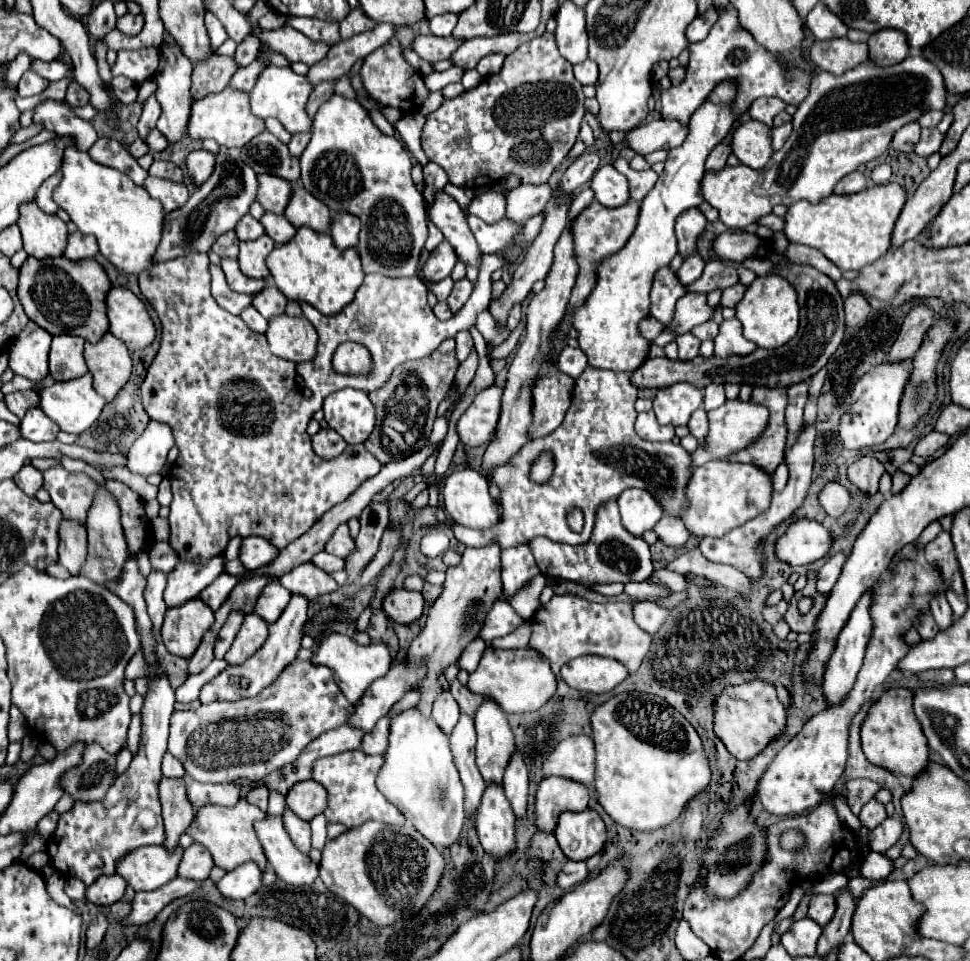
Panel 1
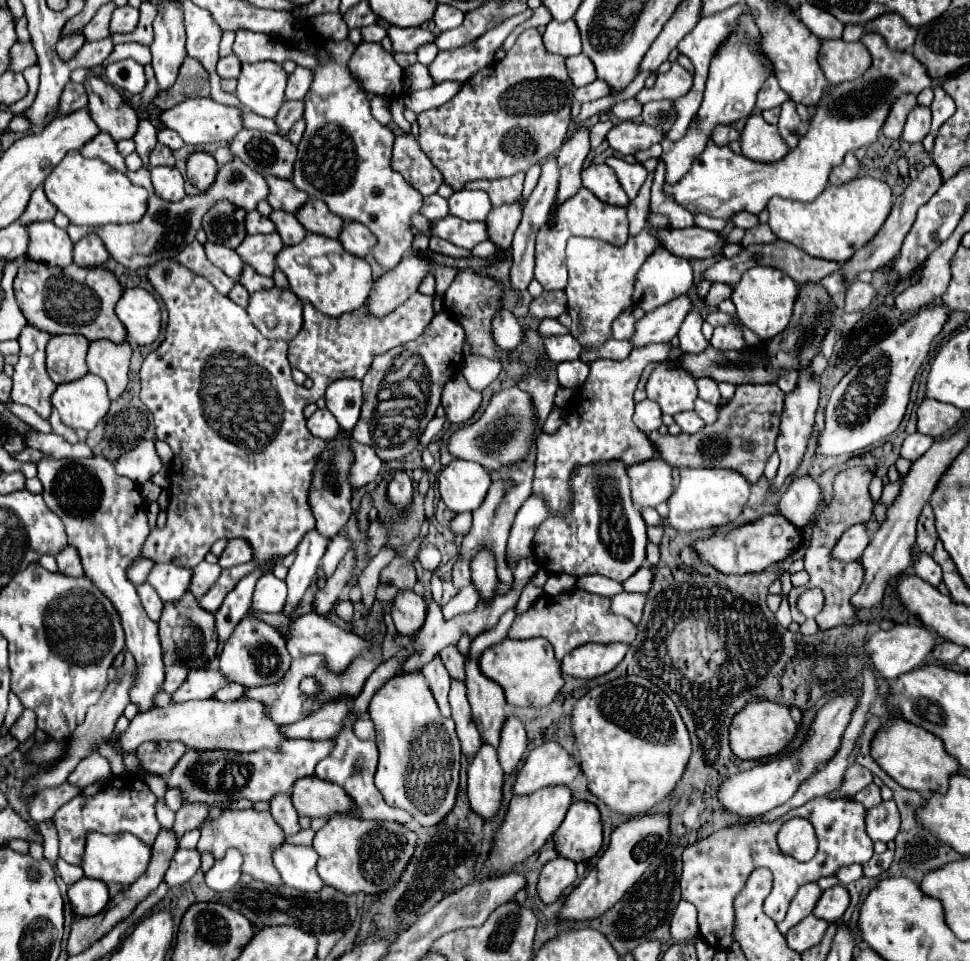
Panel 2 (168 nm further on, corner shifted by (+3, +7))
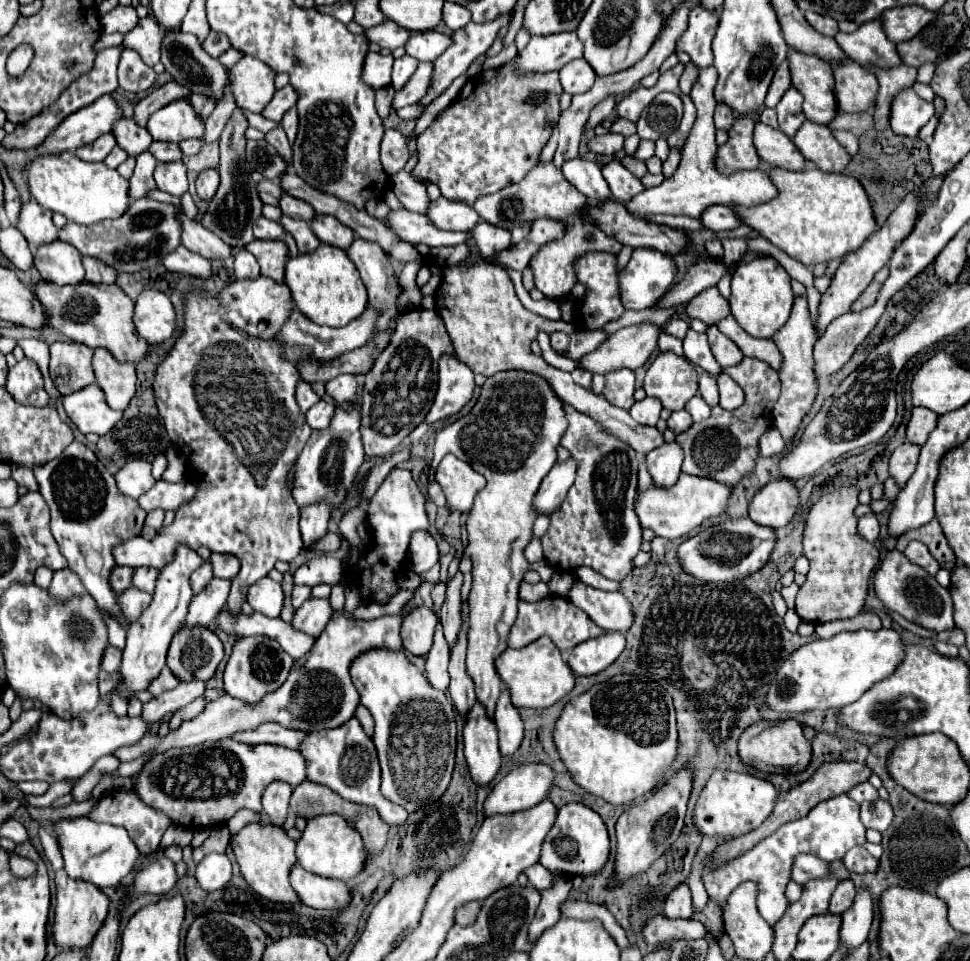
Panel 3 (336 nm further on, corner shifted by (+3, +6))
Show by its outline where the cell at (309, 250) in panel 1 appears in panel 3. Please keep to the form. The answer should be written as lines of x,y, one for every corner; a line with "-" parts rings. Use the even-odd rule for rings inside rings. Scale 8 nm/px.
324,243
314,253
304,253
288,261
286,285
292,291
296,307
318,325
344,327
360,317
368,305
366,287
360,279
356,265
350,261
346,251

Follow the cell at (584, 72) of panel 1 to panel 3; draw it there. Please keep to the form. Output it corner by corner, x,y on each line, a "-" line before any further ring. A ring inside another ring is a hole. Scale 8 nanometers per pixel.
576,59
564,65
564,69
560,69
562,89
570,95
590,91
590,87
594,85
594,79
596,79
596,73
584,59

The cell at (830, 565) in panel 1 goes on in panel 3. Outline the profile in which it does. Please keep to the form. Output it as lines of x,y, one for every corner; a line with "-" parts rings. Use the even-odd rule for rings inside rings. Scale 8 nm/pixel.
868,513
868,515
858,519
858,533
866,541
872,541
872,543
878,539
878,519
874,513

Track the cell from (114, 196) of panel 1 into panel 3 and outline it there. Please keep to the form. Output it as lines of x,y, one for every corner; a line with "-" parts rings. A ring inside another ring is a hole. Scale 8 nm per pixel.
66,151
60,155
34,157
28,167
28,189
30,195
54,213
64,215
68,221
92,225
104,219
116,219
128,209
128,181
120,177
116,169
108,169
104,163
88,163

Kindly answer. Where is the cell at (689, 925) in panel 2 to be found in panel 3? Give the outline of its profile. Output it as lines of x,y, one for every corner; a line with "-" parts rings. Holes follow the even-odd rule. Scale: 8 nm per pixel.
680,883
670,891
670,895
664,899
664,915
670,919
682,917
688,919
692,915
692,897
686,883

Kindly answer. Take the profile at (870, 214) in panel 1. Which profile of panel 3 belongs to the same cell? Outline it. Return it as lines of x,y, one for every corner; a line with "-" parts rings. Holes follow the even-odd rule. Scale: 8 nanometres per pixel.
812,163
798,173
768,167
768,175
778,189
778,195
772,201
756,207
732,205
732,209
744,225
756,229
762,237
804,265
842,259
846,253
856,251
876,231
868,195
854,177
844,173
824,173

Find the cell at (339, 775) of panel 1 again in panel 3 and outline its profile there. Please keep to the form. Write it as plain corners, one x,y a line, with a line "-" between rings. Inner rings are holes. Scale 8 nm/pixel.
352,717
350,721
346,721
344,725
340,725
336,729
328,729
328,731
320,731
320,733
308,733
304,737
304,741
300,743
298,751
304,755
306,779
308,781
316,781
320,785
330,787
332,791
336,791
346,801
378,809
380,817
388,825
396,827
408,819
408,813
400,805
388,801
380,793
380,765
378,765
376,749
374,749
372,739
362,731
360,721
356,717

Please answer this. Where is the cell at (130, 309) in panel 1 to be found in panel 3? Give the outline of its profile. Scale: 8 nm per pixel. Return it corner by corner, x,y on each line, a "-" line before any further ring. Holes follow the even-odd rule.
146,289
136,301
134,323
138,333
150,343
164,343
176,331
176,311
162,291

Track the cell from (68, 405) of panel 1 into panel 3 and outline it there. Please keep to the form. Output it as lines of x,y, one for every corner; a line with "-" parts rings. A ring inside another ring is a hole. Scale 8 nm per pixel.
96,383
64,397
64,409
72,423
84,435
106,435
122,419
122,411
114,411
108,407
104,391

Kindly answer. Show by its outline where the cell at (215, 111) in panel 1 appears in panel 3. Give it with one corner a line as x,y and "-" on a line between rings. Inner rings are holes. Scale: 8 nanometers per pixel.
172,101
170,105
158,109
150,117
146,129
154,141
180,143
190,137
204,137
204,121
194,113
188,101

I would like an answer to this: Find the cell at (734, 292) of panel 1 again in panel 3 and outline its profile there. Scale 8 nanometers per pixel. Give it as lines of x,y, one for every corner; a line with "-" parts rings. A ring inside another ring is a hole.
708,287
688,301
686,315
690,319
700,319
706,325
716,325
720,319
730,315
730,305
716,287

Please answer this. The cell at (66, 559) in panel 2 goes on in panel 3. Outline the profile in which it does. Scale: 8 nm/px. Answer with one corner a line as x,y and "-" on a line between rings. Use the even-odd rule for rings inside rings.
62,569
60,573
54,573
48,593
52,597
56,597
58,601
68,601
72,597
82,597
86,593
86,589
80,583
80,579
76,577
76,573
72,573
70,569

